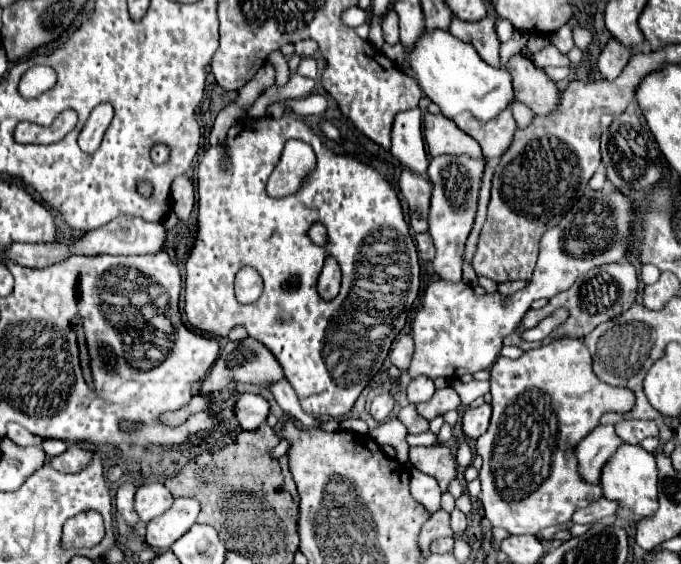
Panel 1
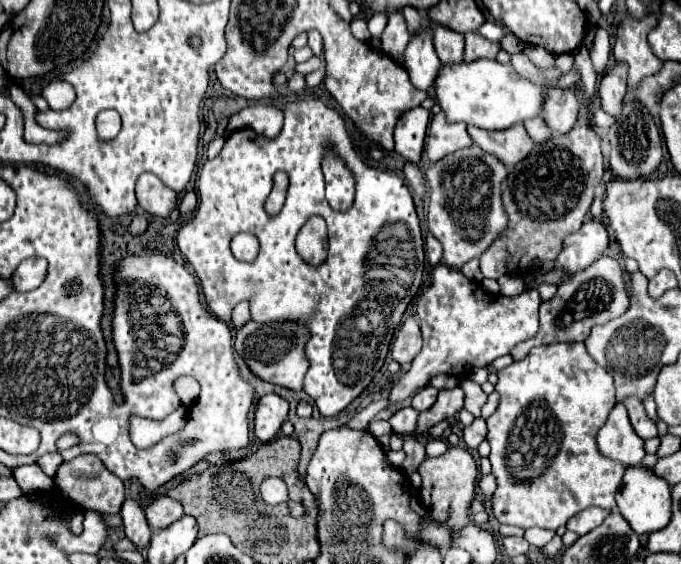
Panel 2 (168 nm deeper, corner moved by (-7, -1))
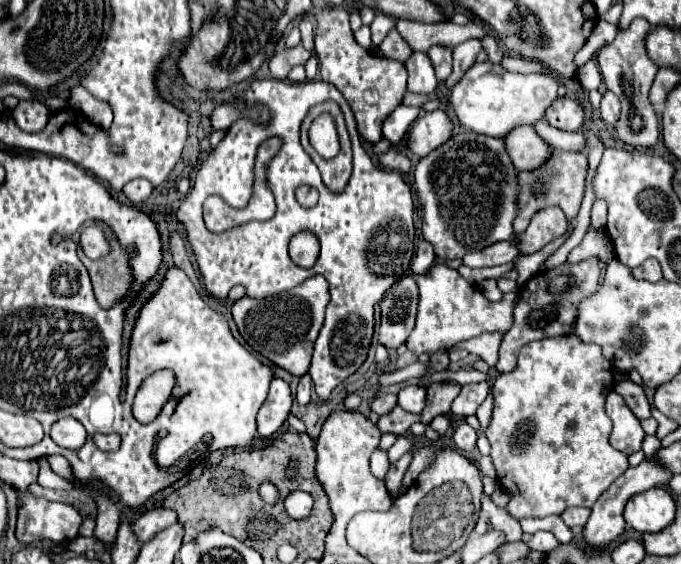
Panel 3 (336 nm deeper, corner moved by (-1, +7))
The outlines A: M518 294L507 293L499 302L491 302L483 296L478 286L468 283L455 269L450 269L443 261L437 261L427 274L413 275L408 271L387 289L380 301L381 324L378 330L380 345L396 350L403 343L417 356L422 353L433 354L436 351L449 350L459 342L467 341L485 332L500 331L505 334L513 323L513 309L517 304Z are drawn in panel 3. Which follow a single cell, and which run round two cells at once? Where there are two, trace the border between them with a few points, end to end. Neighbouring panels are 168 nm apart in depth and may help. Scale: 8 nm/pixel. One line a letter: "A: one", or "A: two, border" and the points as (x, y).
A: two, border (416, 276), (419, 297), (414, 326), (406, 342)

